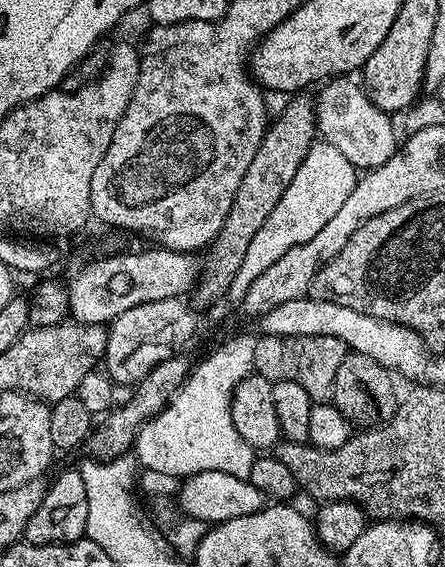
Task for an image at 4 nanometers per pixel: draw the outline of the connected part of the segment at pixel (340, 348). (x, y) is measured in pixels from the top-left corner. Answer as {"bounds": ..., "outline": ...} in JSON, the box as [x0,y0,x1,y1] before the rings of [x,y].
{"bounds":[255,335,349,401],"outline":[[[264,335],[256,340],[255,374],[272,380],[294,381],[302,385],[313,401],[331,400],[334,379],[338,377],[338,367],[349,354],[349,349],[338,337],[278,337]]]}

